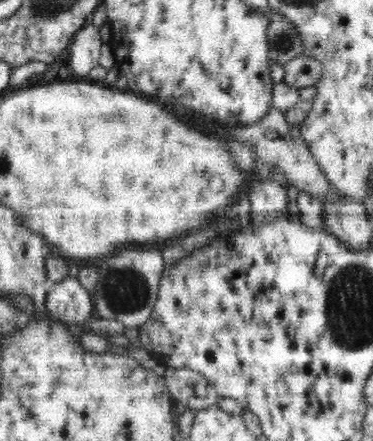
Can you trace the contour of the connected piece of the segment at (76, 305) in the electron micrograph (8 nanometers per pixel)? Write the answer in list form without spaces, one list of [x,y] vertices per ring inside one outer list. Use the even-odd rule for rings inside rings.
[[[67,275],[55,284],[49,284],[46,294],[47,313],[61,323],[83,324],[95,315],[94,302],[88,291],[75,277]]]

